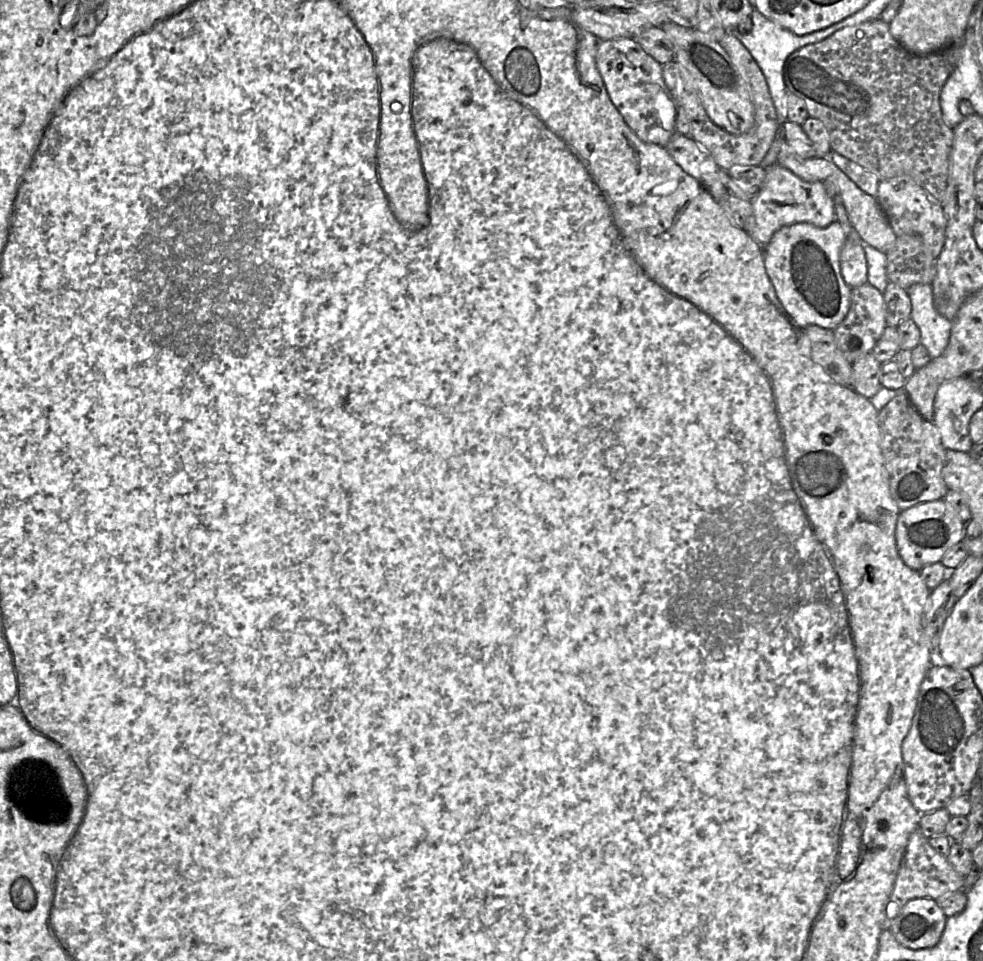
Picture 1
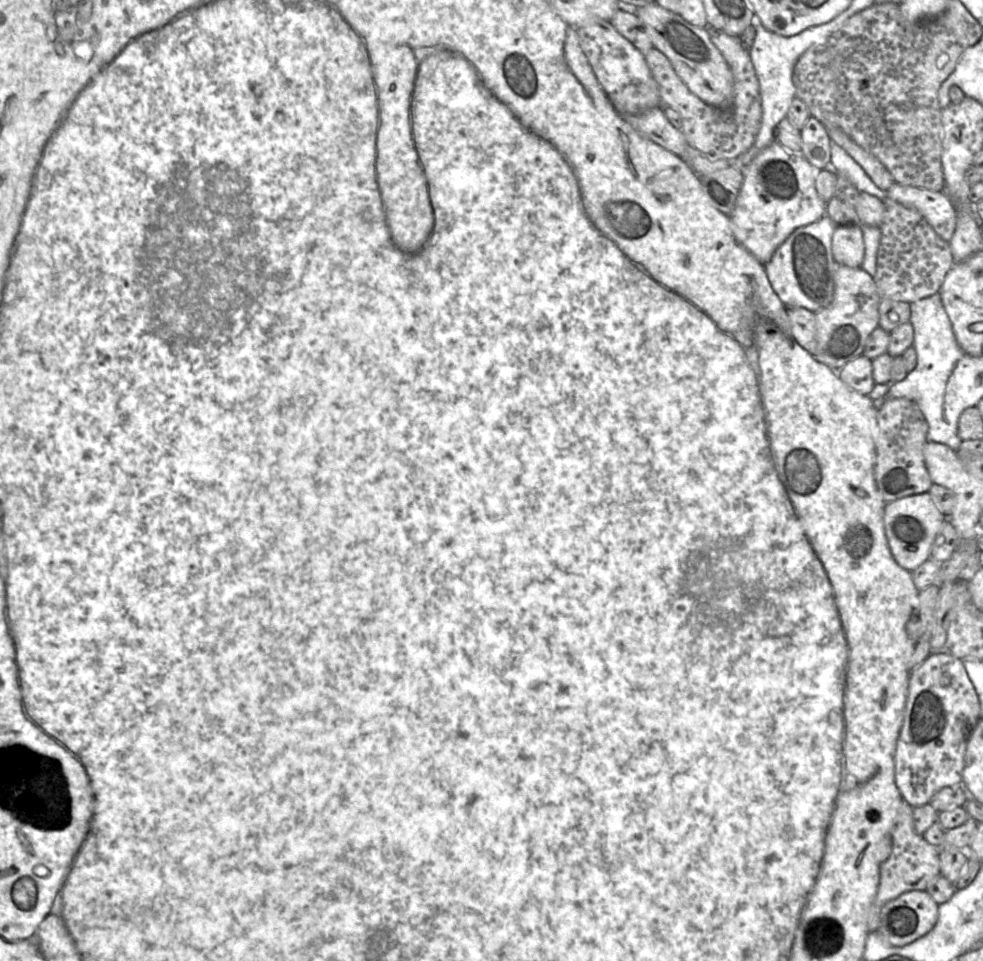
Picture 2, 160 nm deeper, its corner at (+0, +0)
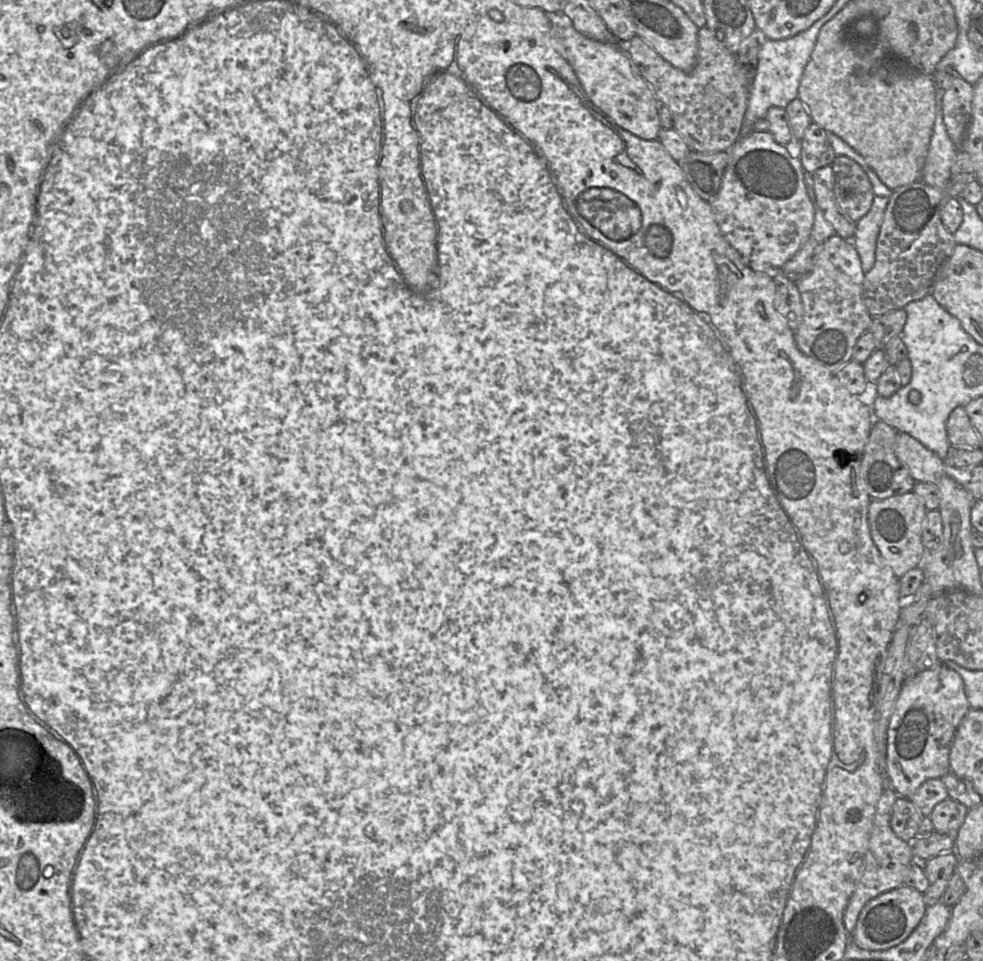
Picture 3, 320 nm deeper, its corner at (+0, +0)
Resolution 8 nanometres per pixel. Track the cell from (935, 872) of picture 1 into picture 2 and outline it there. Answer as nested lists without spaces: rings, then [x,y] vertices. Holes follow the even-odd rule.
[[[903,798],[891,829],[892,851],[889,857],[880,865],[880,882],[875,901],[868,917],[868,932],[877,931],[880,926],[880,915],[883,906],[911,891],[926,891],[928,883],[940,873],[940,850],[930,845],[922,835],[916,833],[913,827],[913,808]]]

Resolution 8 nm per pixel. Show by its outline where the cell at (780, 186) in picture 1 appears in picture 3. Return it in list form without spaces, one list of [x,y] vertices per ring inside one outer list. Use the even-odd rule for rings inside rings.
[[[752,131],[746,137],[740,137],[738,141],[731,147],[728,151],[729,153],[729,162],[725,168],[720,189],[716,195],[716,198],[710,206],[712,207],[716,222],[719,226],[719,229],[728,243],[738,252],[741,256],[743,262],[753,271],[758,273],[764,273],[771,278],[777,280],[781,276],[782,266],[790,260],[805,241],[811,236],[813,223],[814,223],[814,206],[811,203],[811,200],[808,196],[807,189],[804,181],[804,169],[802,167],[801,161],[799,158],[793,158],[788,149],[777,143],[774,140],[773,135],[769,131]]]

